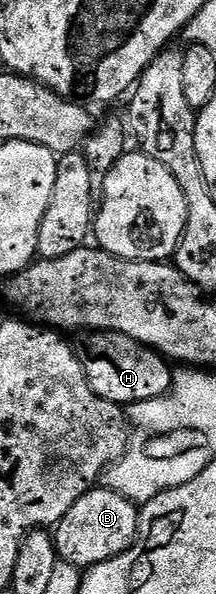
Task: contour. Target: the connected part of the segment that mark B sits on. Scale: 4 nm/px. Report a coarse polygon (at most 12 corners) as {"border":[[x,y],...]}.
{"border":[[91,489],[54,526],[57,558],[81,571],[140,536],[137,502]]}

